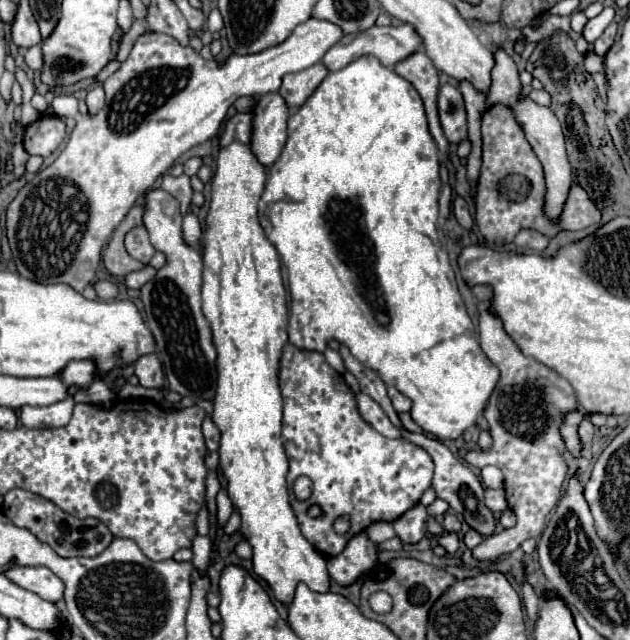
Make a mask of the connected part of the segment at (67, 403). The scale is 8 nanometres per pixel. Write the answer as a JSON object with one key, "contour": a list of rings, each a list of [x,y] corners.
{"contour":[[[67,397],[65,401],[47,405],[47,407],[21,407],[19,409],[19,421],[25,427],[63,427],[69,423],[73,413],[73,397]]]}

